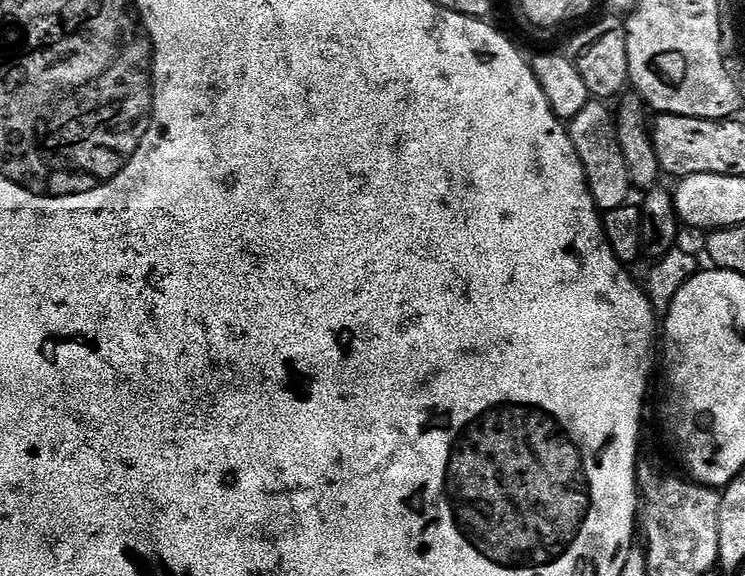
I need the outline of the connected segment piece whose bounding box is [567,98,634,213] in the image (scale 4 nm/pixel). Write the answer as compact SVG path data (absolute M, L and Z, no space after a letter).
M595 98L589 99L586 106L582 106L582 114L575 116L567 125L568 136L574 142L574 150L578 154L578 158L582 162L582 170L586 174L586 182L590 194L594 198L596 207L601 213L610 210L618 210L618 206L629 203L630 194L633 195L634 189L630 182L630 170L626 170L626 158L622 154L622 146L618 138L618 130L616 129L616 116L614 115L607 103L601 102Z

